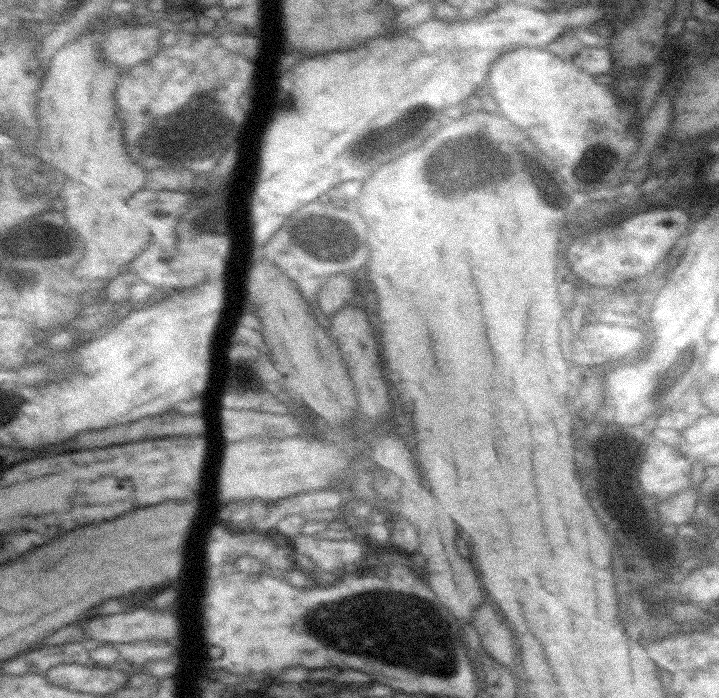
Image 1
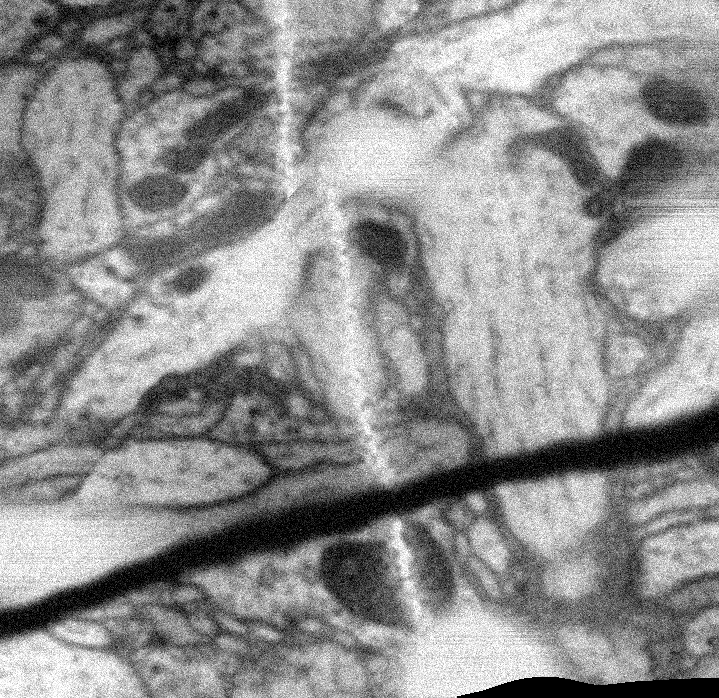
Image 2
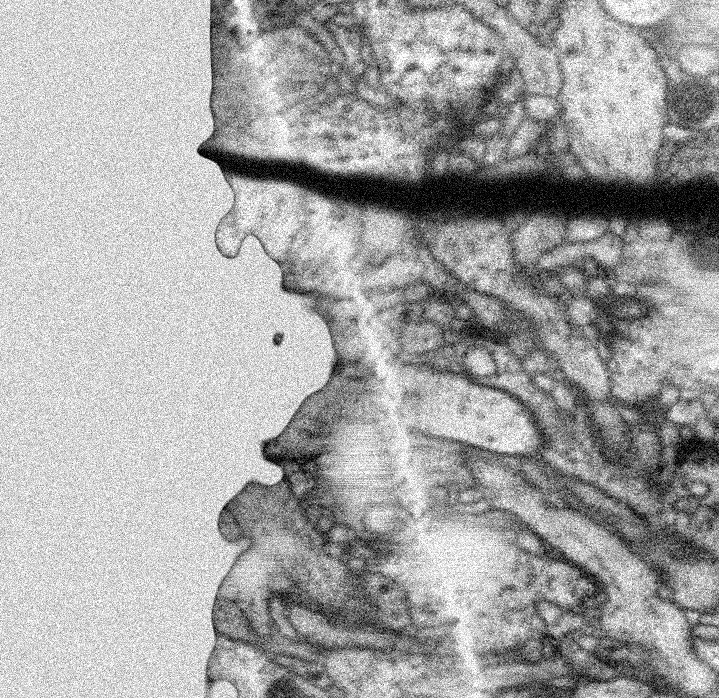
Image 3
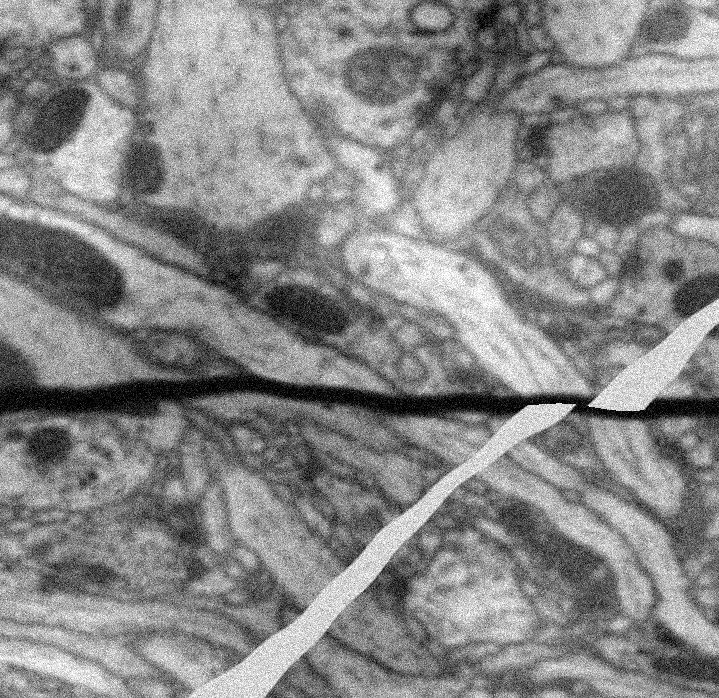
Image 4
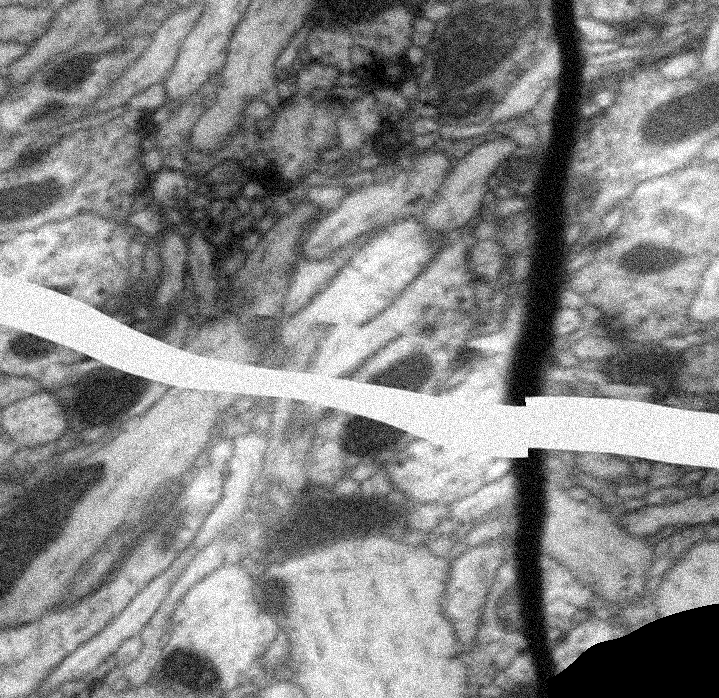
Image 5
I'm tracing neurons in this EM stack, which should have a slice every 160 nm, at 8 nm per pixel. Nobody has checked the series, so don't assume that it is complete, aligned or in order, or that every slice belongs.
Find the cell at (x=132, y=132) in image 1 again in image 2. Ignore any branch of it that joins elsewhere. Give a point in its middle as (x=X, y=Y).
(x=166, y=152)

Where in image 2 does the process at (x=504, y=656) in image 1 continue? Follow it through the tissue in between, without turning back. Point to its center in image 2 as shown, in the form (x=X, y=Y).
(x=486, y=542)

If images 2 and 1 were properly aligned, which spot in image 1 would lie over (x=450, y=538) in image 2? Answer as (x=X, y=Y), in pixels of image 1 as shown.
(x=448, y=603)

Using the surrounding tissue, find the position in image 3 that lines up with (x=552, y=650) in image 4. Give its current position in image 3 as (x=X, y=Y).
(x=550, y=656)

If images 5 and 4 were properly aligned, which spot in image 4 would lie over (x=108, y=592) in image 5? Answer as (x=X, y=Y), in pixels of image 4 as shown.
(x=7, y=241)

